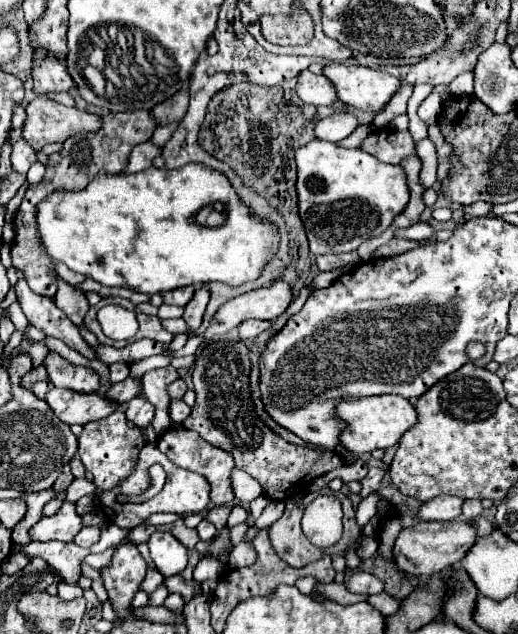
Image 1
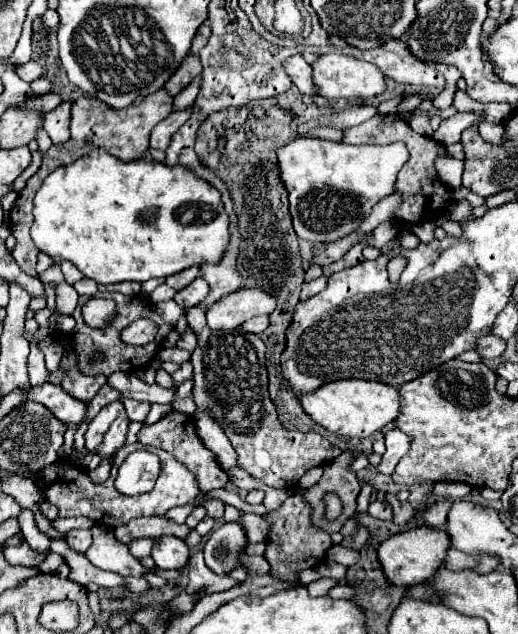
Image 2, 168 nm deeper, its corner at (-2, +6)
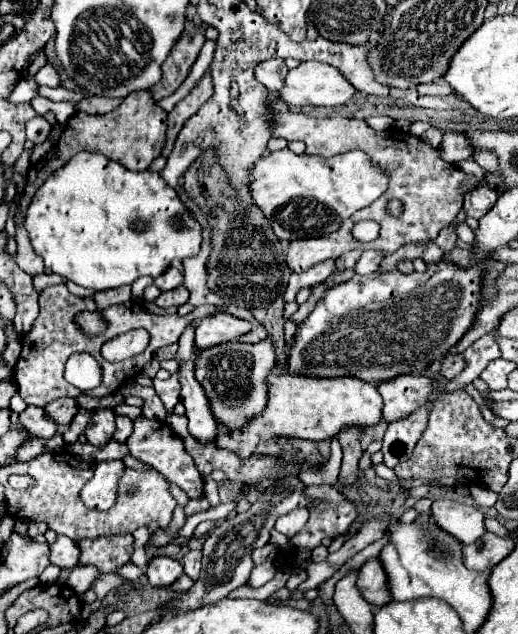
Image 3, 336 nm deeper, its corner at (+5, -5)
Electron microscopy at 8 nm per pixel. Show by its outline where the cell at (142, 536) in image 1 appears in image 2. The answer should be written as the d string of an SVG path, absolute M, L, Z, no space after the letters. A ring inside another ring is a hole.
M138 517L126 525L114 529L114 537L118 543L130 545L130 541L140 537L160 537L160 535L174 535L184 539L190 533L186 525L178 525L166 517Z

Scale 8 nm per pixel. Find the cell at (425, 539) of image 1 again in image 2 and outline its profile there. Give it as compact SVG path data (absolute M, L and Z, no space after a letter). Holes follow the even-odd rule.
M416 527L416 529L404 531L386 539L378 547L378 561L390 585L412 587L418 583L426 583L428 577L436 573L436 569L444 563L448 547L450 547L450 541L444 531L436 531L430 527Z

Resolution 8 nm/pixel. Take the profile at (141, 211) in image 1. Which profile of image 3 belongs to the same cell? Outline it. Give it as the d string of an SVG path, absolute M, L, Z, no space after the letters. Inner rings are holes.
M79 152L63 168L51 174L33 196L25 228L33 250L43 258L45 268L95 292L129 286L141 276L157 278L173 266L175 260L197 256L201 250L201 224L191 216L177 192L151 170L133 172L101 154Z

